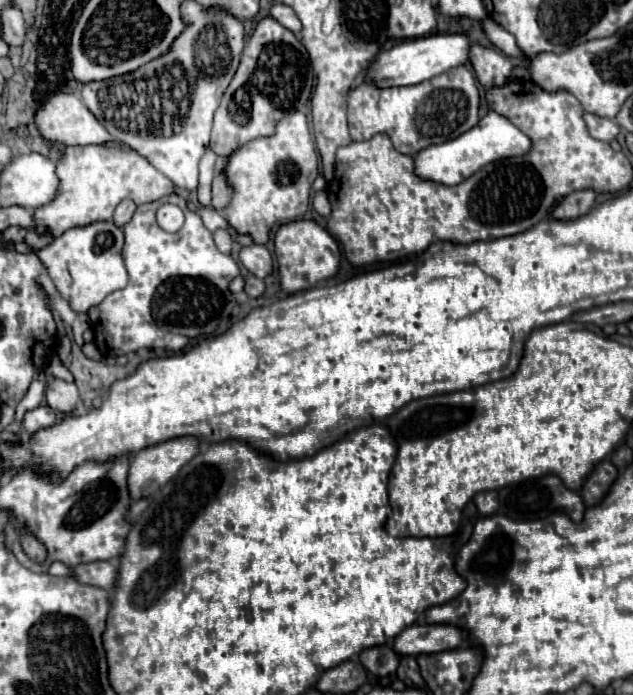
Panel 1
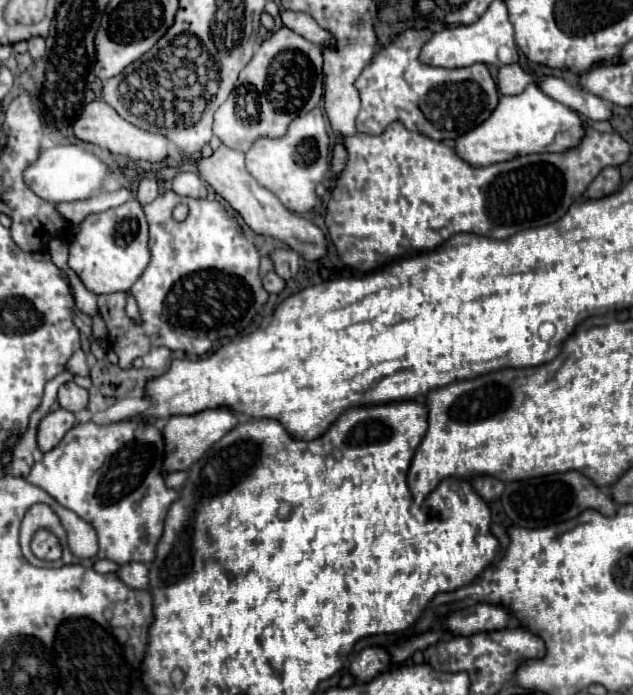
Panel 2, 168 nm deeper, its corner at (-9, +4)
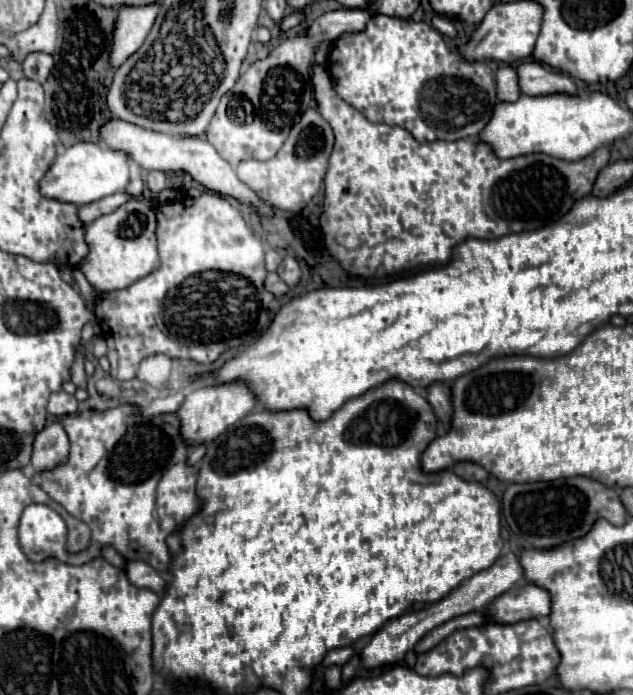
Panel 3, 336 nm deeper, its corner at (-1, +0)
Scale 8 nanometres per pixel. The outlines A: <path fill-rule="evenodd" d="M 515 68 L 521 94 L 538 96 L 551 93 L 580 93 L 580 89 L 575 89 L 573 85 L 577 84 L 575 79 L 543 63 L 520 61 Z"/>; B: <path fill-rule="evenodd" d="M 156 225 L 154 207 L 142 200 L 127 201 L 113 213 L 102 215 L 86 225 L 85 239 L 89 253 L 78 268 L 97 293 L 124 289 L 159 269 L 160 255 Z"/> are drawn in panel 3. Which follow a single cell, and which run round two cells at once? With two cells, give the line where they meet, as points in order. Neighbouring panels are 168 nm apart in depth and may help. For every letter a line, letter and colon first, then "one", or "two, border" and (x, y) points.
A: one
B: one

